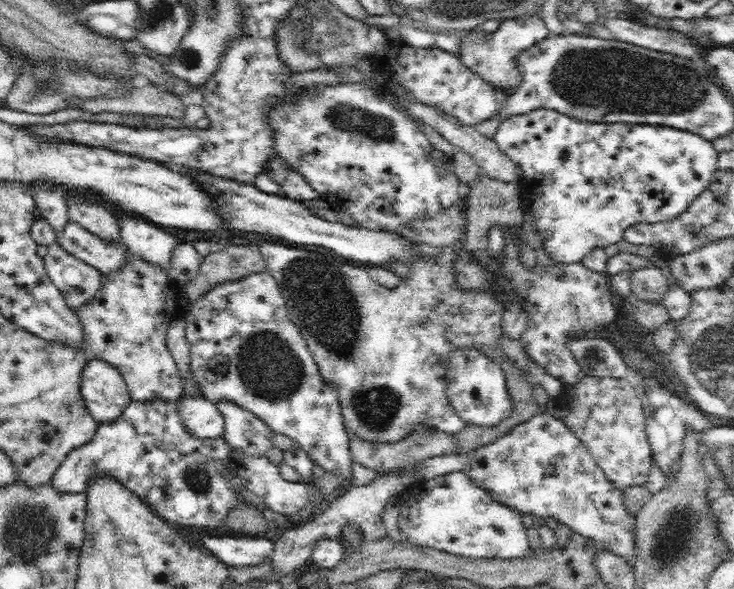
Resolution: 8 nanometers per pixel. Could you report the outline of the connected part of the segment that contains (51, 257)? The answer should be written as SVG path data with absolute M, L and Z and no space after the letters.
M58 241L47 246L42 260L51 282L60 289L68 308L77 312L101 291L102 274L68 253Z

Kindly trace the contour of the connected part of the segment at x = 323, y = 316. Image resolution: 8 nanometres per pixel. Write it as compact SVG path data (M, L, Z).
M456 241L450 246L444 248L436 248L432 245L422 243L418 248L417 259L414 259L414 264L409 266L410 278L401 280L399 286L391 290L384 286L377 284L372 280L366 266L352 266L348 264L348 260L340 258L339 256L332 256L330 252L310 252L310 250L302 250L302 248L293 248L292 246L284 246L284 244L272 244L272 242L262 242L259 250L261 255L267 264L267 272L276 280L276 283L280 287L282 296L285 297L285 301L289 310L289 317L292 322L296 324L296 327L300 329L302 336L307 342L307 347L310 349L316 364L319 366L323 379L335 387L338 391L342 416L344 418L346 432L349 436L355 436L362 440L369 440L370 442L396 442L405 439L410 435L414 428L418 428L416 425L432 425L434 428L438 428L445 433L453 435L459 433L464 428L470 428L458 413L451 406L448 400L446 392L447 372L449 367L449 356L455 348L468 347L476 348L482 351L490 359L501 364L500 357L503 356L499 342L502 338L502 314L504 314L504 303L496 300L496 297L490 292L466 292L459 288L456 281L454 260L456 260L456 254L458 250L463 249L463 242Z

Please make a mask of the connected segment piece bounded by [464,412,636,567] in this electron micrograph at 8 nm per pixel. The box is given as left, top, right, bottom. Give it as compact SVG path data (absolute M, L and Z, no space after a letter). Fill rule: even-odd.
M548 412L532 416L527 422L512 427L510 432L494 442L478 447L464 471L472 480L475 480L477 486L485 488L496 502L511 506L521 513L531 514L537 521L554 516L556 520L570 527L574 532L595 540L603 548L611 550L618 556L623 556L630 566L634 566L636 515L626 511L622 503L622 491L606 478L602 468L592 459L586 445L566 427L562 419L554 418Z

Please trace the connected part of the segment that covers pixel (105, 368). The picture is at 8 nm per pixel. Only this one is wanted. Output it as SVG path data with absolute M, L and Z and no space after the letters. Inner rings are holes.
M90 356L80 375L84 403L96 422L109 423L125 413L132 397L124 377L116 367Z

